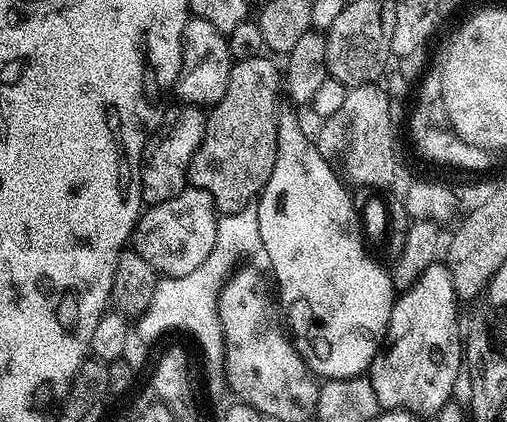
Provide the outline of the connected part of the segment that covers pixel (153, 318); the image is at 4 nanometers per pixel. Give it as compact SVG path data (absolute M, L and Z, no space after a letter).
M255 207L244 209L241 213L221 216L216 223L216 246L214 251L210 251L210 255L206 255L206 263L202 263L202 267L194 267L194 271L190 271L190 275L185 277L161 276L154 287L154 299L150 299L150 307L146 307L146 311L134 325L135 336L137 333L144 341L156 341L171 329L185 329L200 344L200 349L208 360L206 377L217 385L214 389L217 399L224 397L225 388L220 384L226 379L220 293L224 290L225 282L243 262L240 260L260 248L258 211Z

